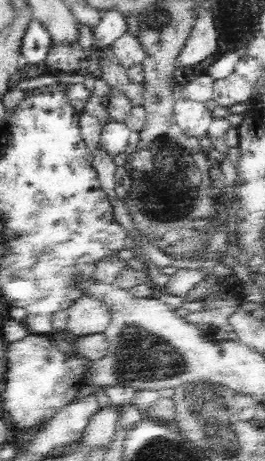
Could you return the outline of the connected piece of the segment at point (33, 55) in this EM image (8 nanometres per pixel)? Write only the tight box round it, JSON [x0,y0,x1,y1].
[21,20,52,67]

